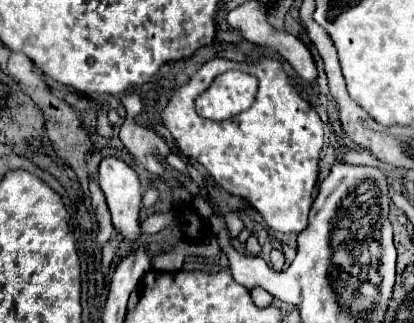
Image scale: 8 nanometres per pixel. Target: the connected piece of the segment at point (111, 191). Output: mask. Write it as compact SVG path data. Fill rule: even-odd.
M105 157L99 165L99 187L105 193L115 231L125 243L135 243L141 235L141 183L137 173L115 157Z

